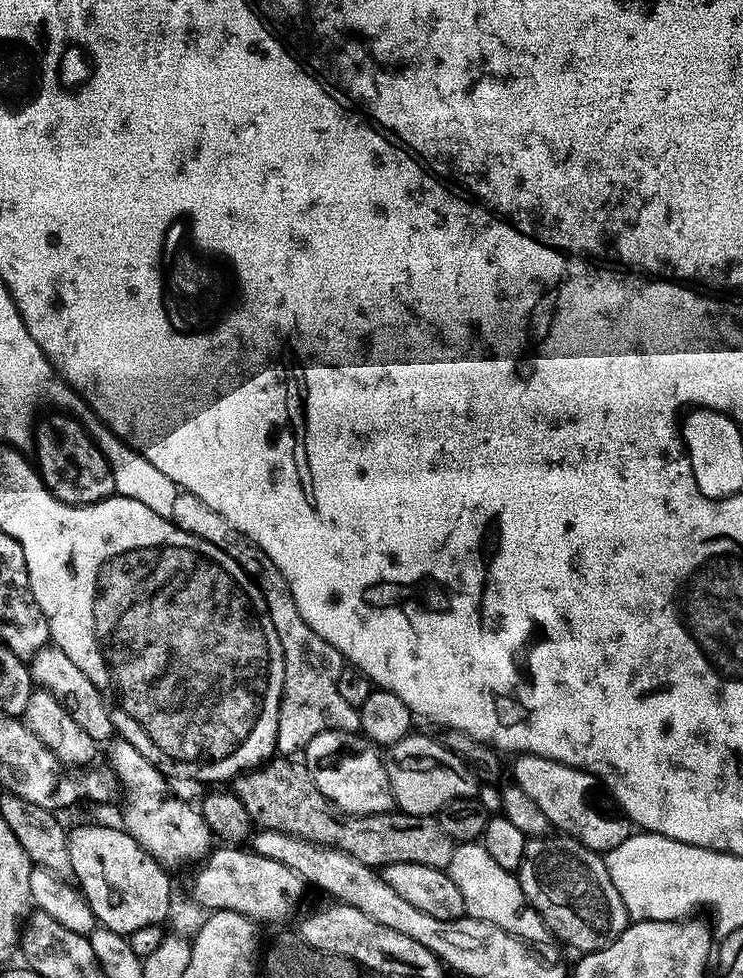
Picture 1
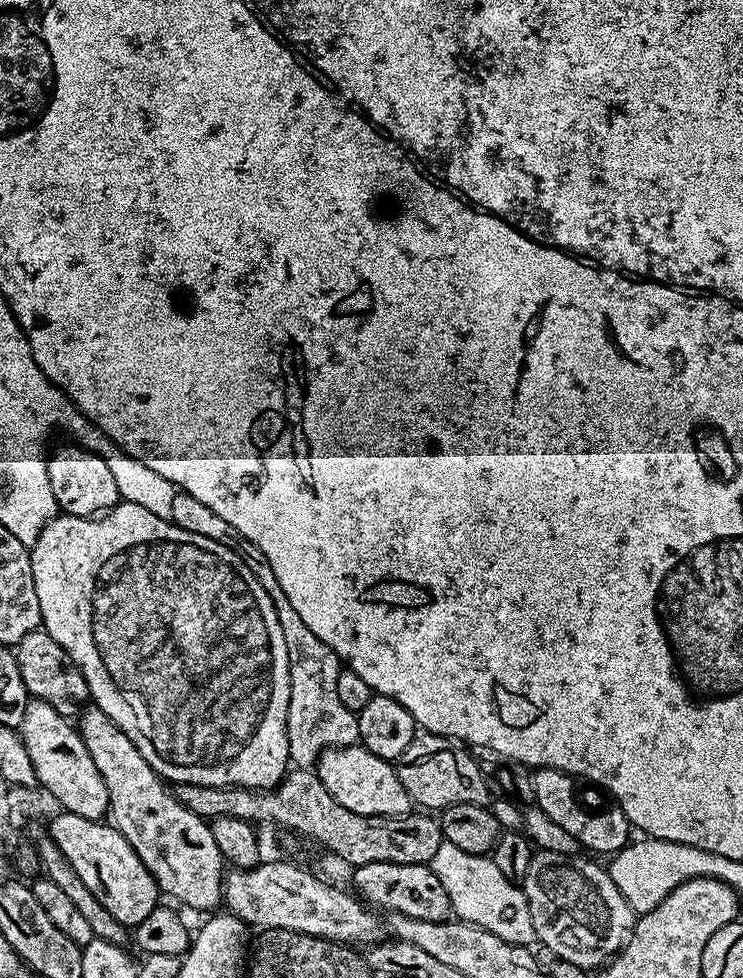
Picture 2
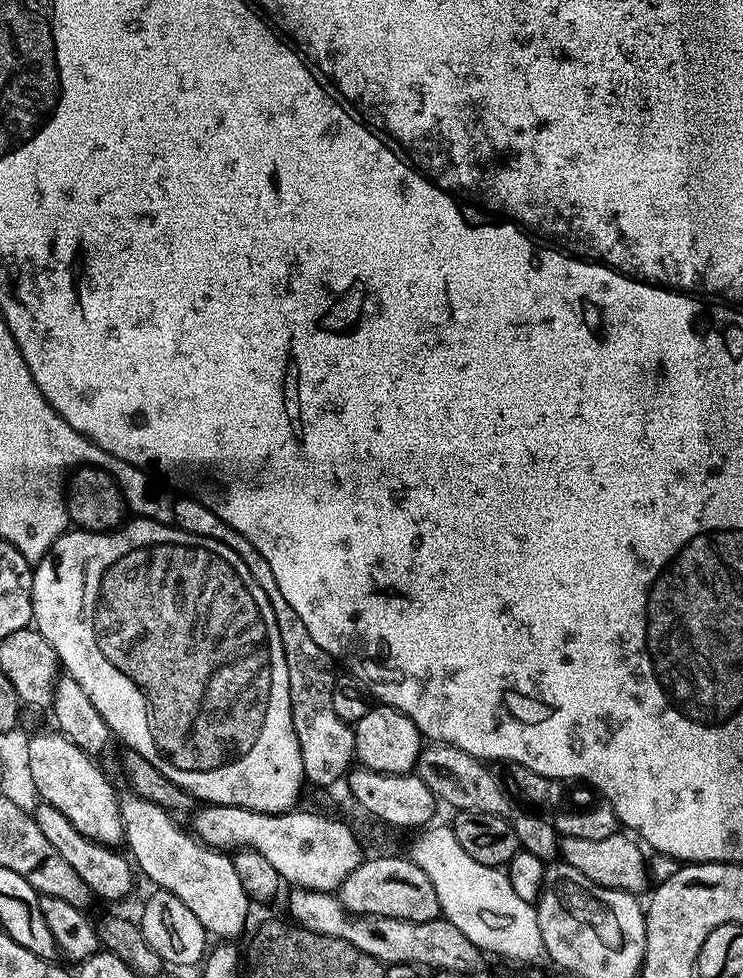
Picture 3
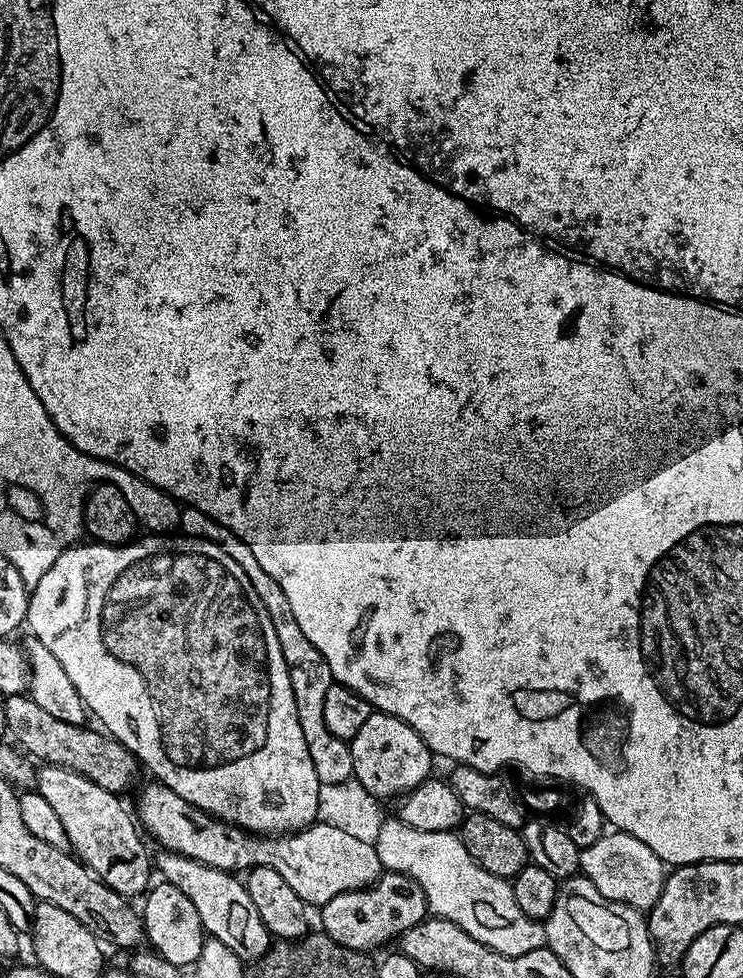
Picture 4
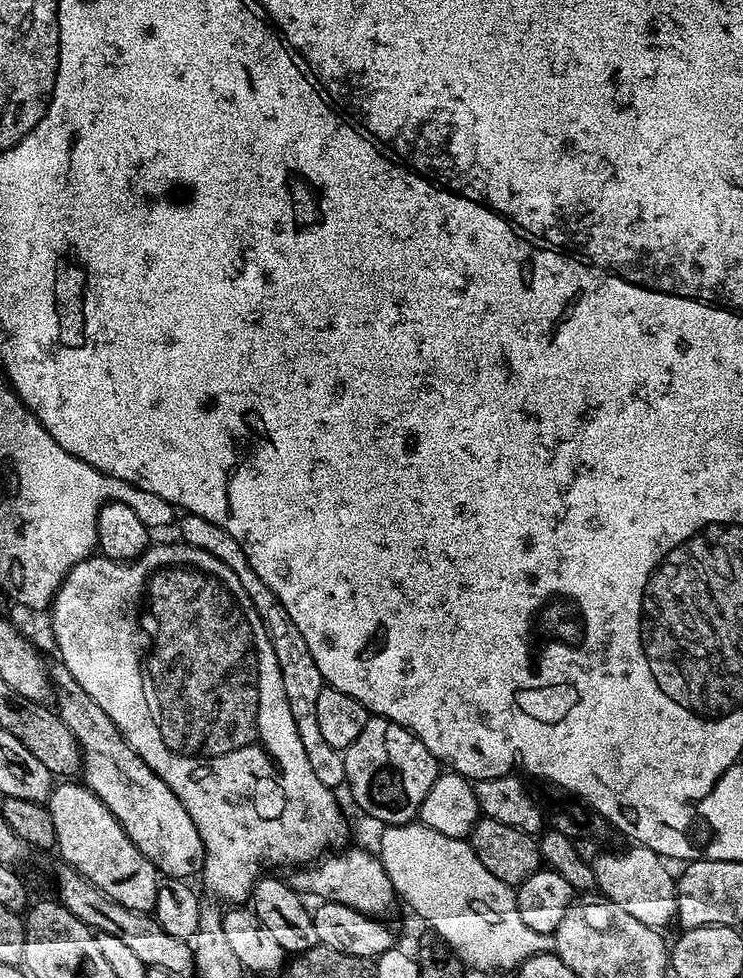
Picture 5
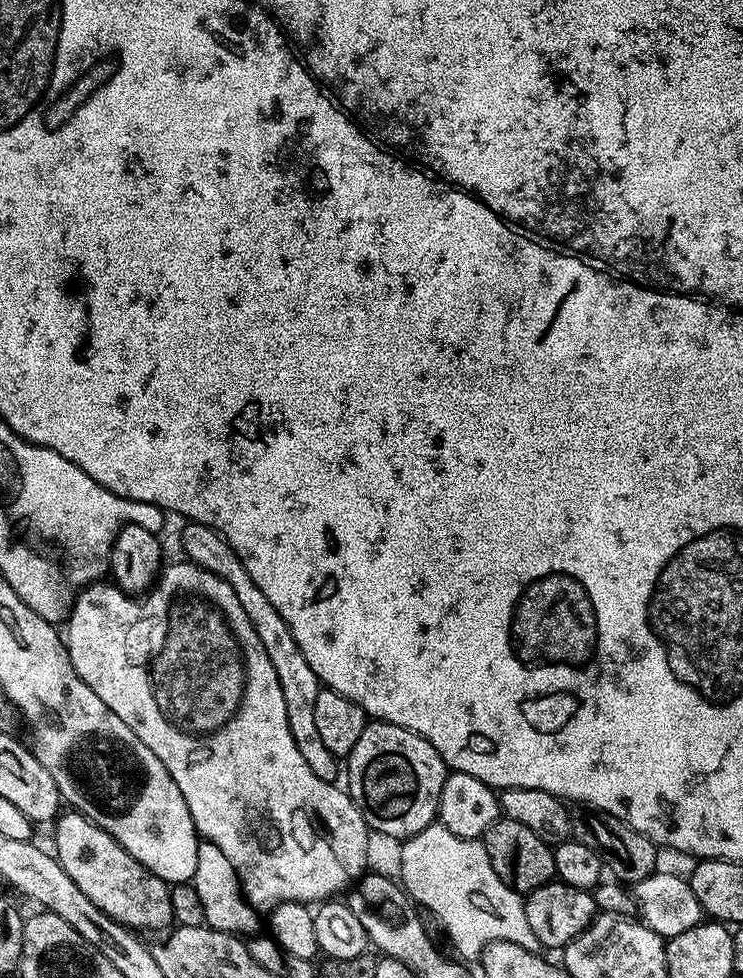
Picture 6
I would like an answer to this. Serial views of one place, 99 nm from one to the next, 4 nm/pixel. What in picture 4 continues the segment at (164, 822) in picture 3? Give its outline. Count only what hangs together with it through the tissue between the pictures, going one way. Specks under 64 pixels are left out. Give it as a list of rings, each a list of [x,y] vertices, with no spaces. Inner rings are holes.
[[[161,851],[159,855],[154,860],[159,875],[161,872],[164,875],[161,877],[167,883],[178,886],[178,890],[182,890],[182,894],[186,894],[186,898],[194,902],[194,910],[198,910],[198,918],[202,918],[202,926],[209,937],[228,946],[243,962],[257,960],[262,958],[262,954],[266,954],[270,933],[259,917],[258,909],[245,885],[233,873],[194,862],[176,852]]]

